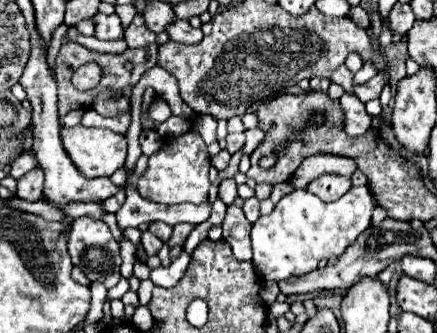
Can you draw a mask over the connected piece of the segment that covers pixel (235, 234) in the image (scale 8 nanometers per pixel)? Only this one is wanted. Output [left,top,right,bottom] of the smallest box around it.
[223,205,251,261]

